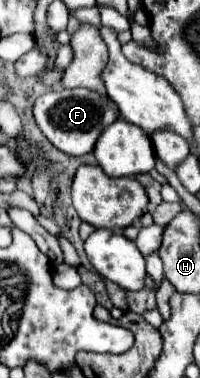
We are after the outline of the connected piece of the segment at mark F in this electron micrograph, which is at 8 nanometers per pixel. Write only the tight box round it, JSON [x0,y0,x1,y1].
[34,88,120,156]

